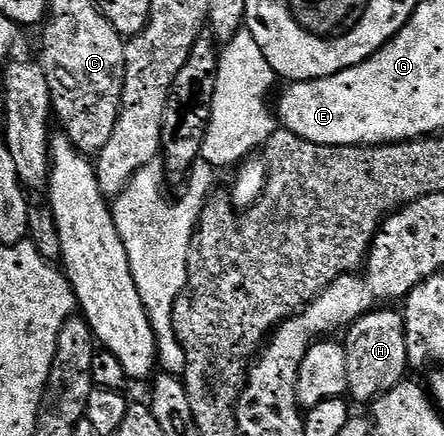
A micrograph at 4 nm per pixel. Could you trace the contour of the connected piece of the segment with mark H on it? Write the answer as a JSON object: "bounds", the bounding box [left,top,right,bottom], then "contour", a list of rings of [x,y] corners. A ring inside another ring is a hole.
{"bounds":[346,307,409,402],"contour":[[[376,307],[370,313],[356,319],[346,330],[347,388],[350,396],[359,401],[374,402],[389,393],[404,380],[403,372],[409,369],[407,336],[403,326],[403,314],[391,307]]]}

